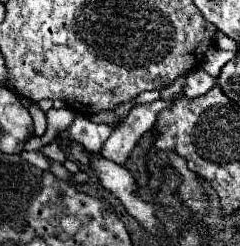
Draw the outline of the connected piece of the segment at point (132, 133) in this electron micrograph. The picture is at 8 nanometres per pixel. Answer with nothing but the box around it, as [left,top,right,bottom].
[101,100,173,164]

